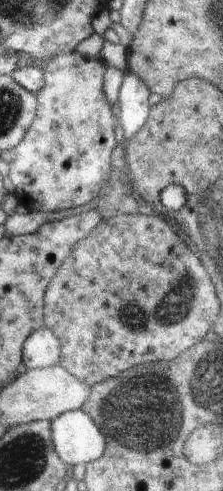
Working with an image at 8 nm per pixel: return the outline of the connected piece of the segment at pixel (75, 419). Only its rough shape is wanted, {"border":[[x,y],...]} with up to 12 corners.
{"border":[[82,409],[51,421],[67,467],[98,460],[104,435]]}

